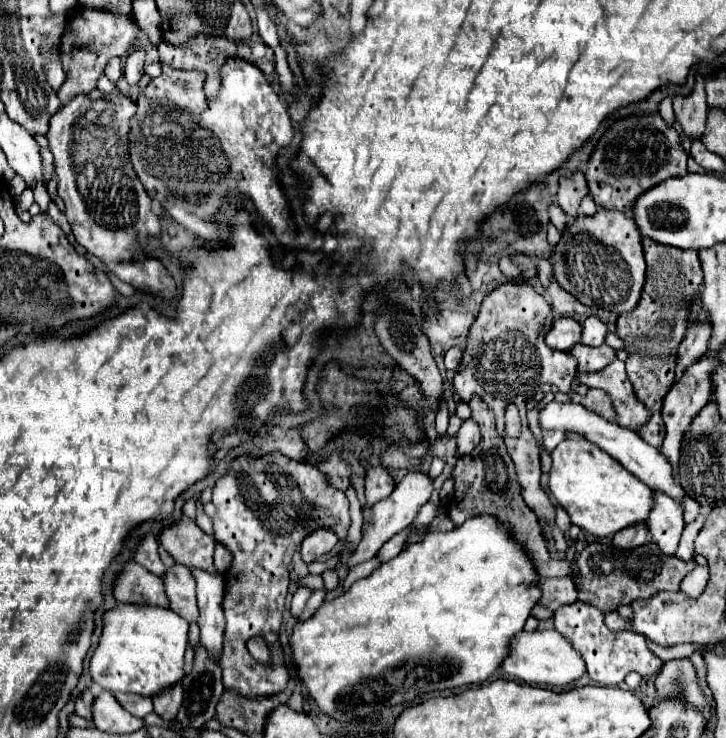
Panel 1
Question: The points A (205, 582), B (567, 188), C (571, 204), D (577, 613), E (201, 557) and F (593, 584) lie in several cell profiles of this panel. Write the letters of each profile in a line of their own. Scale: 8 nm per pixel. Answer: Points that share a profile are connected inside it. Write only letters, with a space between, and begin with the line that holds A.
A
B C
D
E
F

